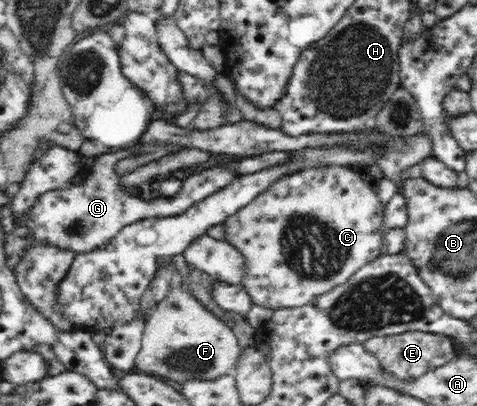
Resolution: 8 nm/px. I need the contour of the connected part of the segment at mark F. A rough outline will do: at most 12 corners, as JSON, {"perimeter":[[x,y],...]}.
{"perimeter":[[178,272],[135,372],[177,388],[231,374],[238,337]]}

